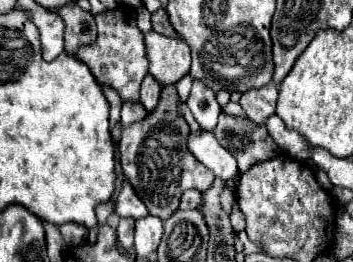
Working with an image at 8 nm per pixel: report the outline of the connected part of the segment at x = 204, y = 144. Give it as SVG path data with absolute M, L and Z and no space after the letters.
M190 131L186 145L198 161L214 171L214 175L236 175L234 157L226 153L224 147L220 147L212 133Z

